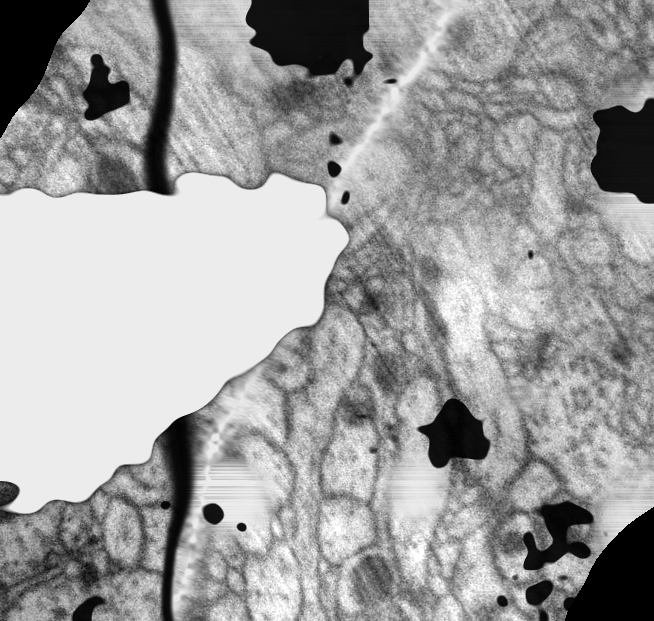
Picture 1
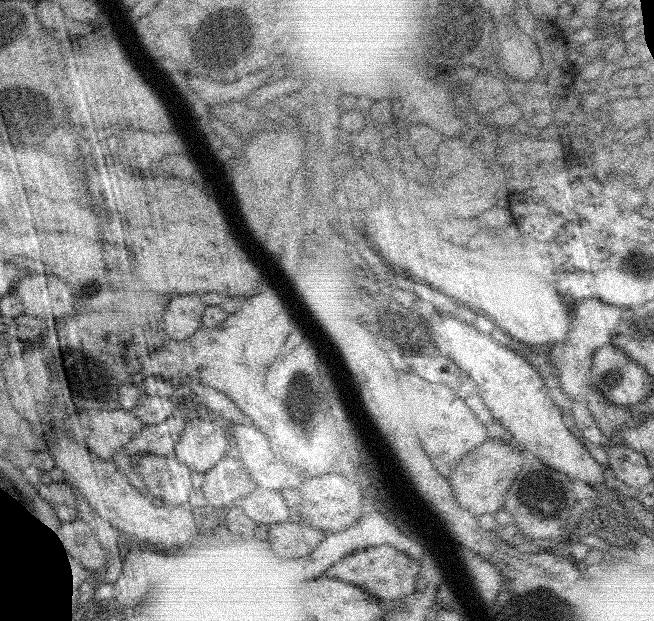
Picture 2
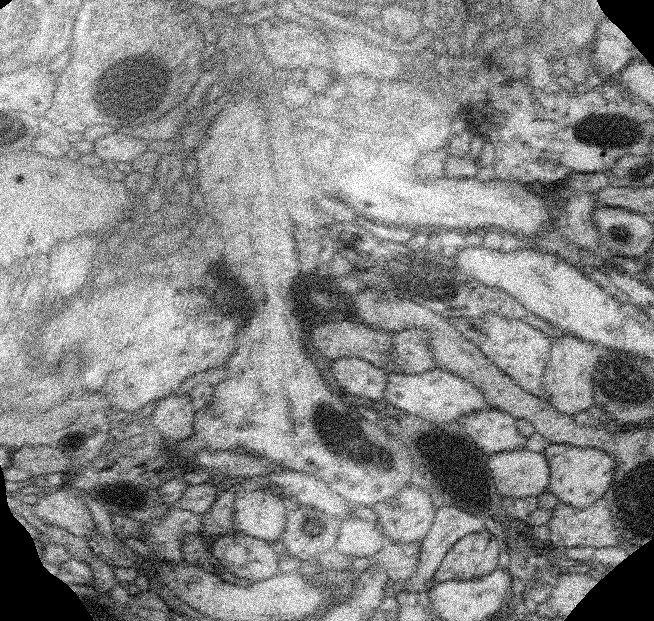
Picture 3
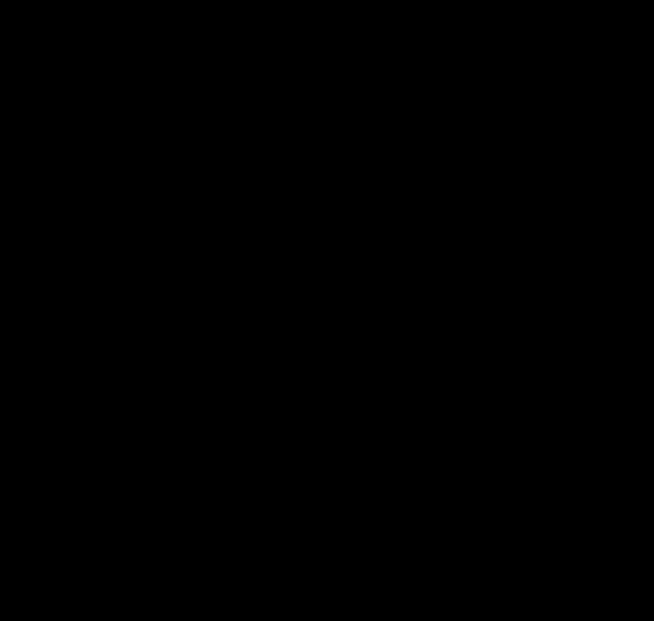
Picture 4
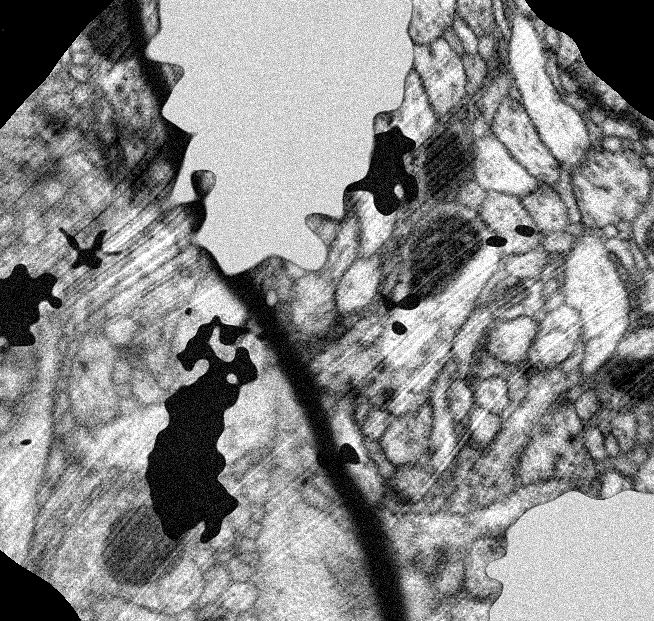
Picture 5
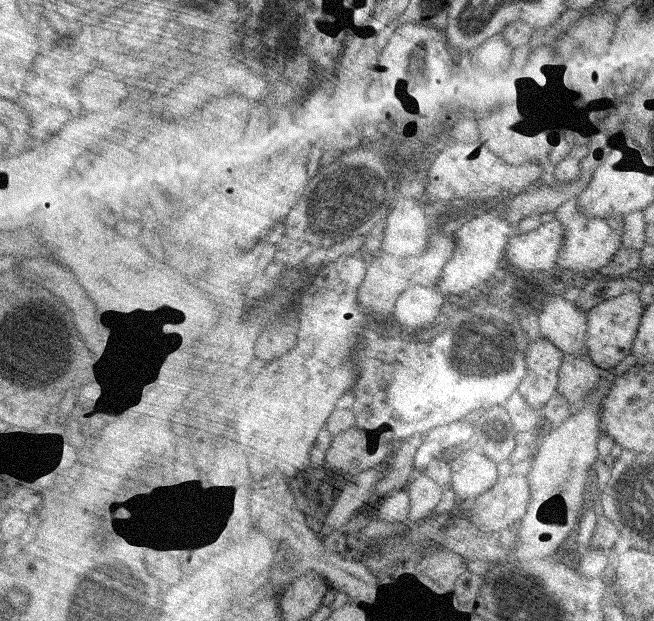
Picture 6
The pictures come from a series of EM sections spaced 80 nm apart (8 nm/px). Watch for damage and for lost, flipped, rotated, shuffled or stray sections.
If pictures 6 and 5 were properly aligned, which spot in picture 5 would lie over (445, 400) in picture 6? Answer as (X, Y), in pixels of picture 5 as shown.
(441, 318)

